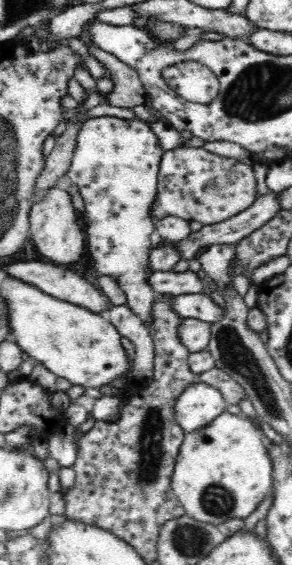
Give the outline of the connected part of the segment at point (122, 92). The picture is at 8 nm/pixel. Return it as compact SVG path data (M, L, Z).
M89 47L89 50L109 69L111 79L115 83L115 88L105 95L105 104L115 108L133 108L139 104L143 105L147 96L137 70L99 47Z

